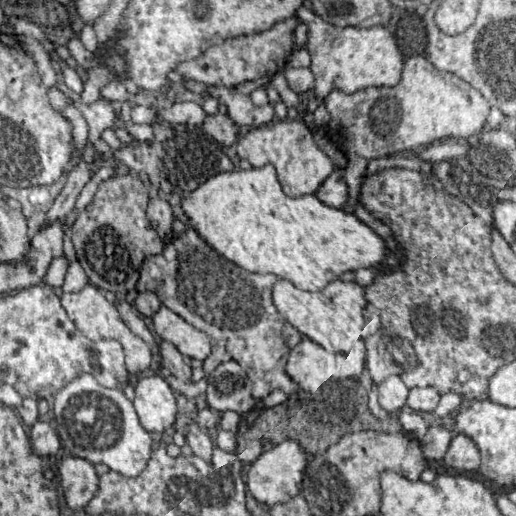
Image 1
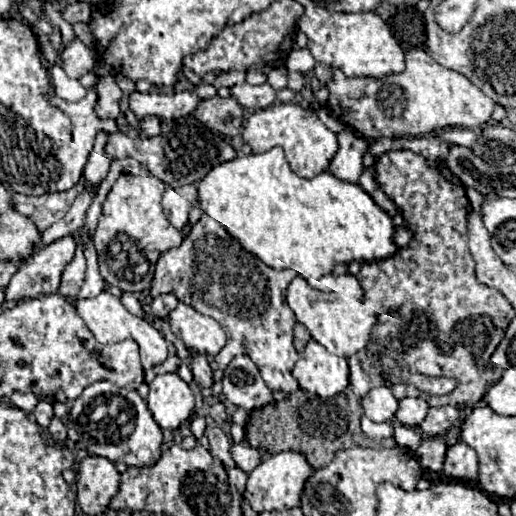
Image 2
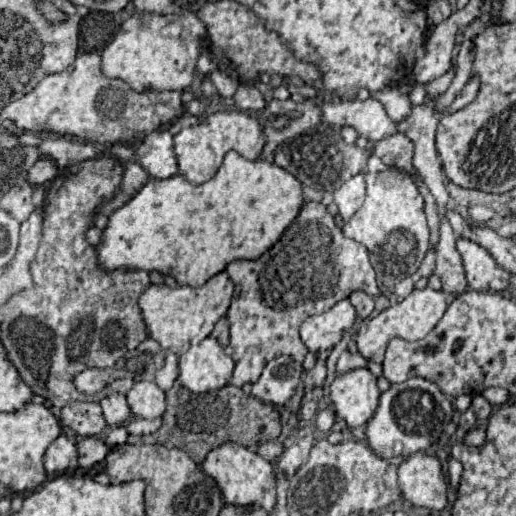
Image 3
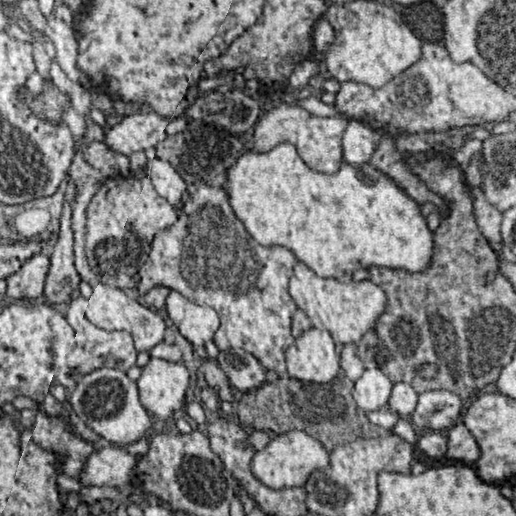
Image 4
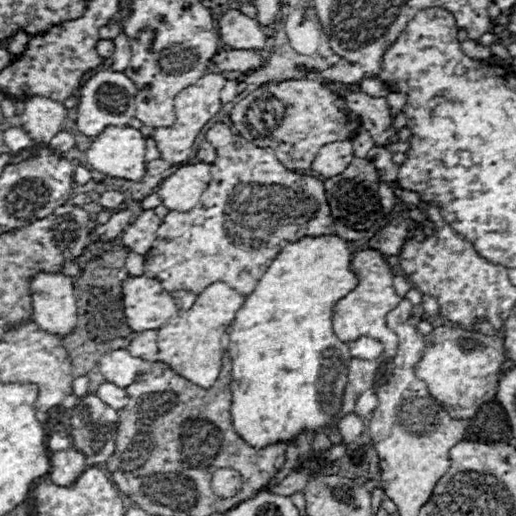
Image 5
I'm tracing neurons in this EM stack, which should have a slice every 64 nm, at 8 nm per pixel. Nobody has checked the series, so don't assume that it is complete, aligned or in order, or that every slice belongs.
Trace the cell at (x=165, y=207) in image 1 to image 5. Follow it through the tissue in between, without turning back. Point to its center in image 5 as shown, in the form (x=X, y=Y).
(x=333, y=158)

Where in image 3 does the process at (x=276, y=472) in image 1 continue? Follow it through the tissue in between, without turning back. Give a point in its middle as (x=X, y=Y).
(x=244, y=479)

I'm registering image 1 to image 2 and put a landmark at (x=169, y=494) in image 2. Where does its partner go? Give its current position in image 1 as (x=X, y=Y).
(x=153, y=499)

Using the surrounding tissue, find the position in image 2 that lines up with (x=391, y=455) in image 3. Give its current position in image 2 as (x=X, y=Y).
(x=133, y=459)

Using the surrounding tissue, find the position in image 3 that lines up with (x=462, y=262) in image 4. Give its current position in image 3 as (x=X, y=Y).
(x=58, y=271)

